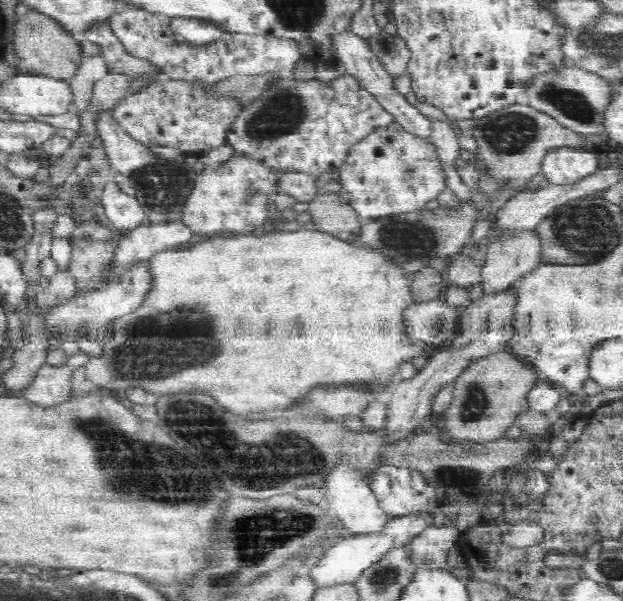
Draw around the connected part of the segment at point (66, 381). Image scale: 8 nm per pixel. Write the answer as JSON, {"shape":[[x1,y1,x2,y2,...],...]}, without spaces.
{"shape":[[79,349,77,354,68,356,67,362,62,366,52,366,46,363,39,369,33,384,19,395,45,406,54,406,62,401,67,401,70,397,71,378,75,374,75,370,79,370,91,359,89,354]]}

